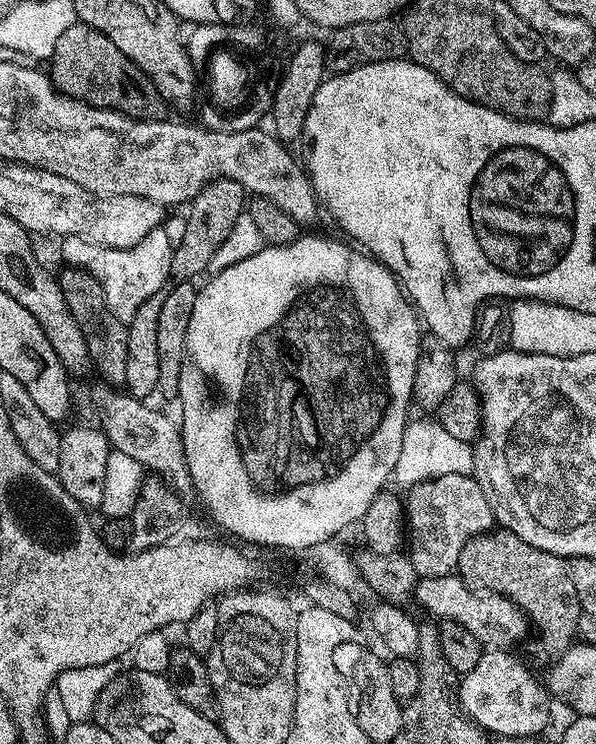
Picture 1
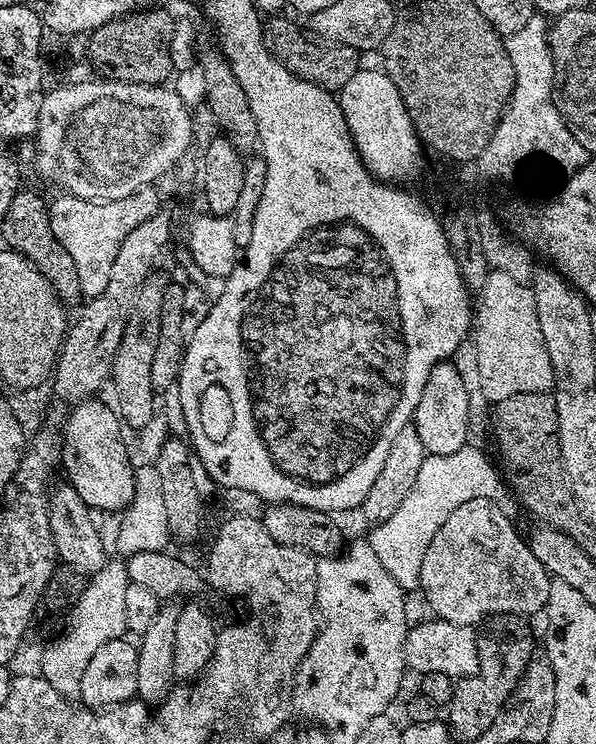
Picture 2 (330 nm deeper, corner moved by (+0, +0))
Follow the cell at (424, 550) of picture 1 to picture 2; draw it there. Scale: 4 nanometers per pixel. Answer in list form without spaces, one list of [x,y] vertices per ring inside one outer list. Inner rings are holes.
[[[470,498],[470,502],[462,502],[462,506],[458,506],[458,510],[454,510],[446,522],[442,522],[438,534],[434,534],[434,542],[426,546],[419,591],[424,592],[424,600],[432,607],[433,617],[449,620],[458,626],[476,626],[479,620],[487,616],[532,616],[535,612],[543,613],[548,607],[552,582],[553,577],[549,576],[542,562],[534,558],[527,539],[522,532],[520,536],[501,505],[495,500]]]

